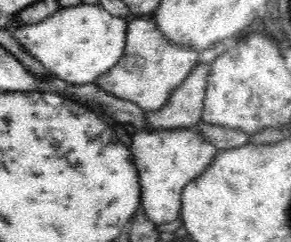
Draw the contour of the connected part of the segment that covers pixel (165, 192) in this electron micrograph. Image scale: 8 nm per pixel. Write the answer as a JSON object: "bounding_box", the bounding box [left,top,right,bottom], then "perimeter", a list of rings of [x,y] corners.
{"bounding_box":[131,129,219,225],"perimeter":[[[176,129],[176,130],[149,130],[137,131],[132,137],[131,152],[133,160],[139,173],[141,189],[141,205],[147,218],[158,225],[179,221],[182,207],[181,193],[184,186],[198,177],[211,164],[211,161],[218,155],[219,149],[200,136],[196,129]]]}

